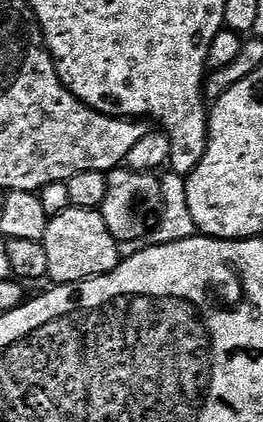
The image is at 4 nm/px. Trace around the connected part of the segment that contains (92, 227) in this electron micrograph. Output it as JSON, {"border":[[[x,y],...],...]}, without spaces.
{"border":[[[68,207],[62,213],[51,216],[42,240],[46,258],[50,264],[48,279],[53,284],[81,283],[99,275],[105,275],[120,264],[120,244],[106,229],[106,221],[99,210]]]}

